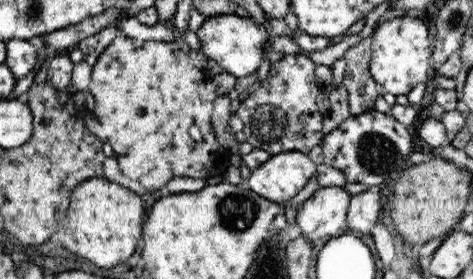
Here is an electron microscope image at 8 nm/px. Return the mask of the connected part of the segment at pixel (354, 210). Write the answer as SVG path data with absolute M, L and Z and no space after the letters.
M368 189L352 195L347 212L347 227L362 234L369 234L377 224L382 212L382 198L379 189Z

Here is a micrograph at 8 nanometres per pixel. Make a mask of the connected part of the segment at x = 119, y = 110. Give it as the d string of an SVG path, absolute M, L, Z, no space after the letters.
M116 36L92 66L92 79L87 88L94 97L94 114L104 130L108 130L108 142L124 176L138 180L146 191L163 191L166 182L173 178L188 177L210 181L215 173L229 167L230 152L216 138L211 114L218 95L208 72L197 68L190 57L191 48L182 40L156 42L136 40L128 36Z

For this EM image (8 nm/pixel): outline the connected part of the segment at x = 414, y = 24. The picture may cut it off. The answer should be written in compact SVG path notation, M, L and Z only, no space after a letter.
M406 15L384 22L370 36L372 44L369 70L382 92L397 97L410 93L418 84L426 84L433 48L429 27L419 15Z

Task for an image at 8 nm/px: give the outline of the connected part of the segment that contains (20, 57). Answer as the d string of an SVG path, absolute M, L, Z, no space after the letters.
M14 38L6 45L6 64L16 79L26 78L30 72L35 71L38 62L38 52L31 42Z

